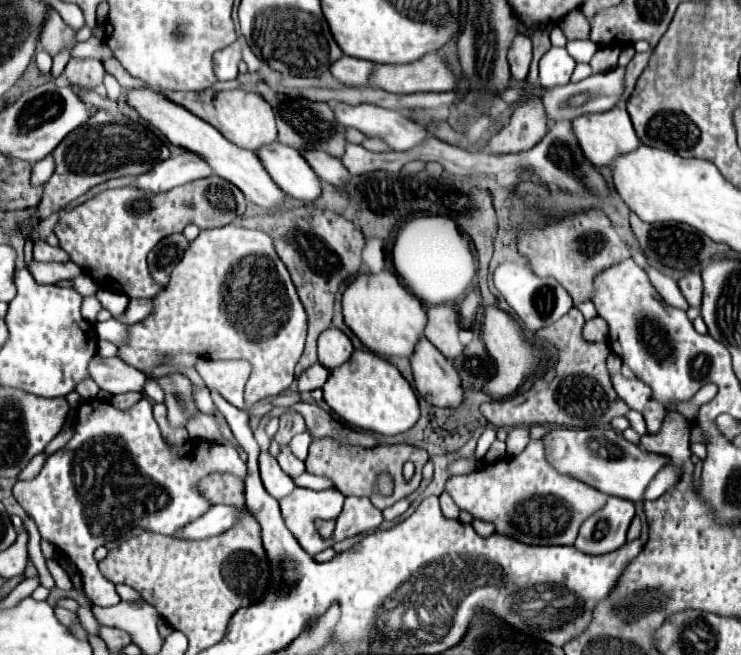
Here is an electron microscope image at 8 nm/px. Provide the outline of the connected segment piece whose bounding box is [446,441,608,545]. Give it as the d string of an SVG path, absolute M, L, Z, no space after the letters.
M530 441L514 459L502 459L482 471L456 475L446 483L454 503L474 519L490 521L498 533L506 533L530 545L574 545L586 517L606 505L608 495L598 493L578 479L556 473L544 457L542 441Z

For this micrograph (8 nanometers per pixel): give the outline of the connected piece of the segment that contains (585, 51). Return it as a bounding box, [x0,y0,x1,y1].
[566,41,598,63]

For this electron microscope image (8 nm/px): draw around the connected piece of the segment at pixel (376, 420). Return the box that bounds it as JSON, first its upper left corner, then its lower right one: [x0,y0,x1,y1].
[322,351,420,435]

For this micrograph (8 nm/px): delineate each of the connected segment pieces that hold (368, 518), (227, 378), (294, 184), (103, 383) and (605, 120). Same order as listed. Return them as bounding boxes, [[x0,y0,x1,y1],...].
[[328,497,382,545],[194,359,250,409],[256,141,320,201],[90,355,146,395],[572,107,640,167]]

